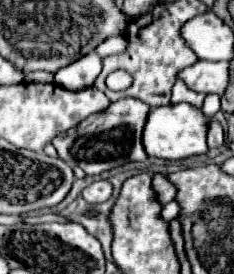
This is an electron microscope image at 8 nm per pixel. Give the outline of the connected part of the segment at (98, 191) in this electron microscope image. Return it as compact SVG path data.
M98 180L92 182L88 188L82 190L82 196L90 202L90 204L100 204L112 198L112 184L108 180Z

